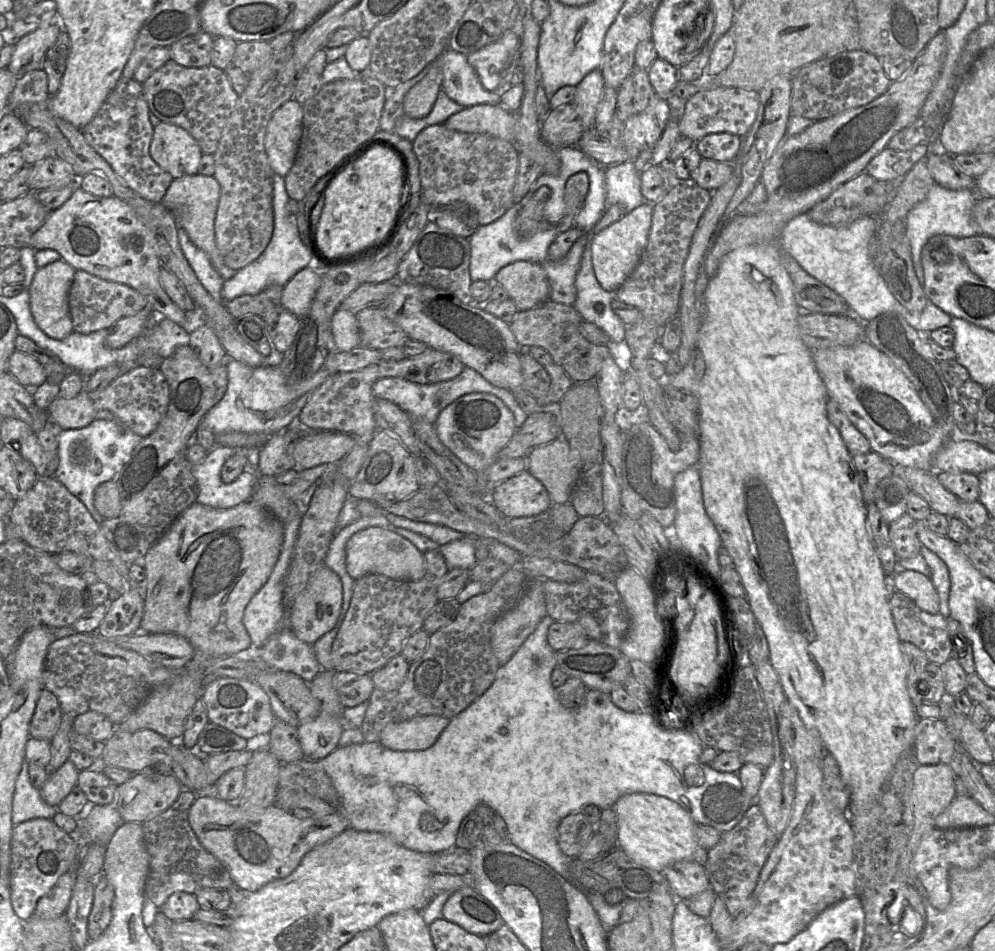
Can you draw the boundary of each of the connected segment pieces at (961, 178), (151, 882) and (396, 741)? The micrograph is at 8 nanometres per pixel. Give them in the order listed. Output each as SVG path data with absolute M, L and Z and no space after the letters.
M939 141L928 145L930 152L925 161L936 184L951 190L976 189L977 178L962 172L954 162L954 155L942 148Z
M183 789L171 807L142 823L149 857L145 896L158 908L176 892L196 894L203 889L227 890L234 885L228 869L201 845L190 826L189 810L198 797L196 792Z
M438 715L417 716L384 727L378 743L395 751L422 751L435 744L450 720Z

